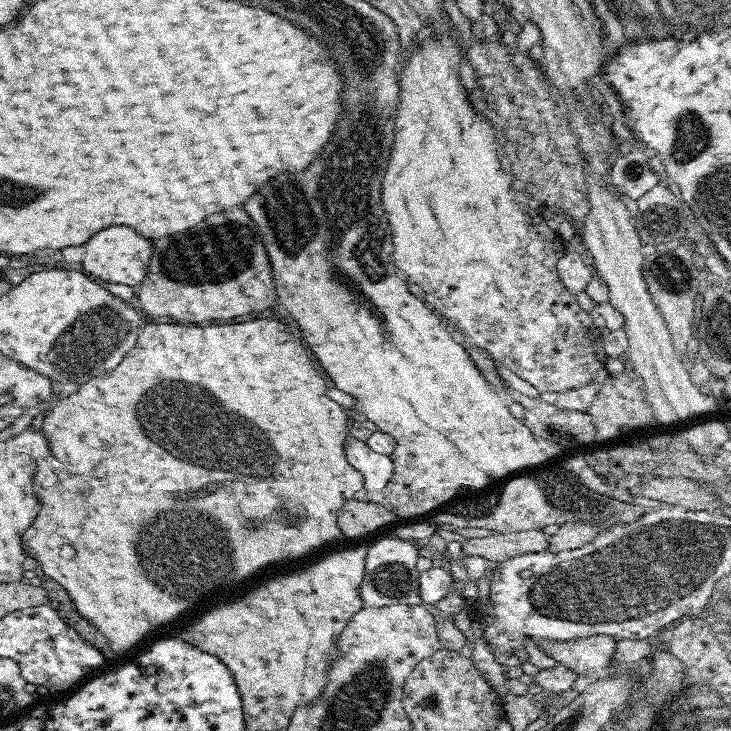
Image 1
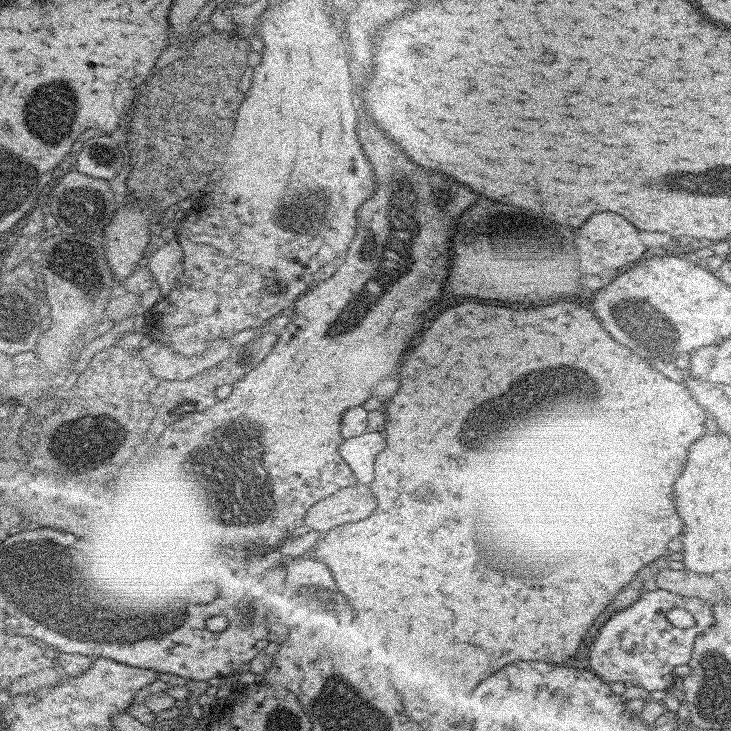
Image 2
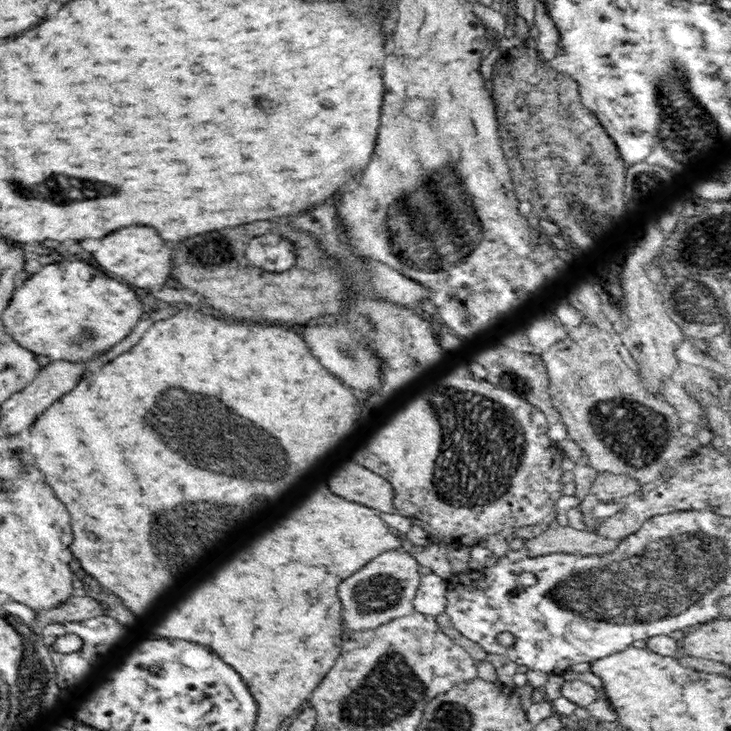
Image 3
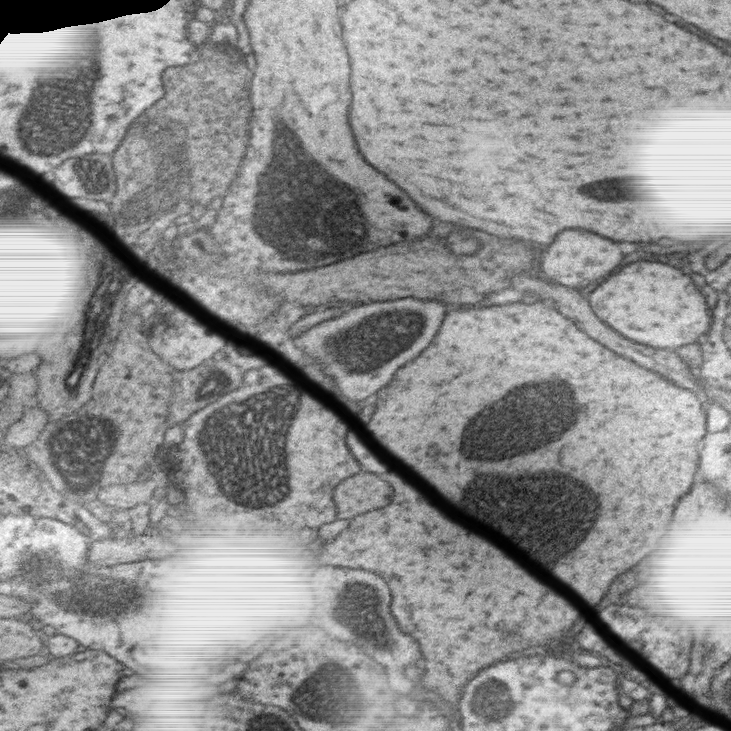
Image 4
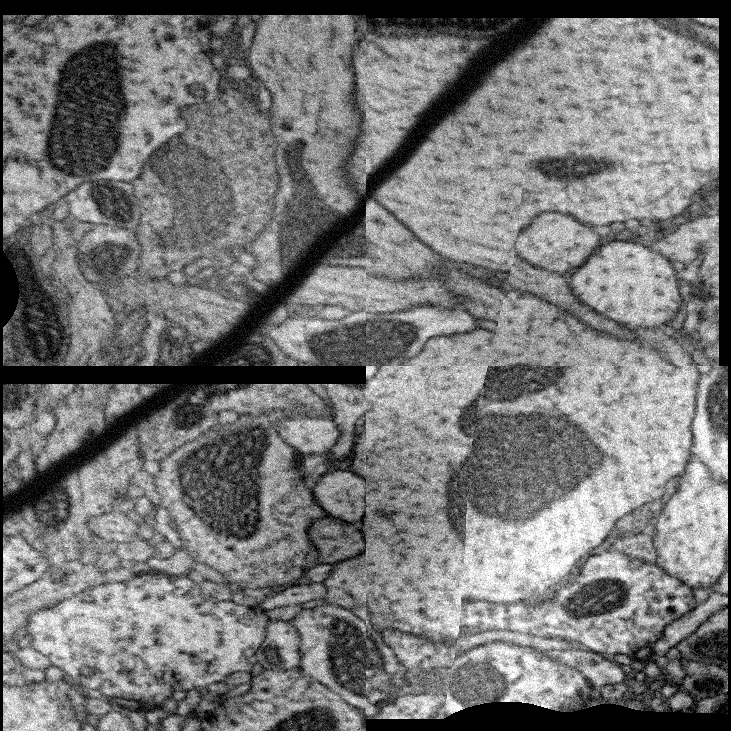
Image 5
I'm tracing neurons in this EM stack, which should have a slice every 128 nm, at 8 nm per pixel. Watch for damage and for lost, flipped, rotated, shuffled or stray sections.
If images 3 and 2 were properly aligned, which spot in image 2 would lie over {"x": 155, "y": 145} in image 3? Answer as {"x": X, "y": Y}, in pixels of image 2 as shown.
{"x": 574, "y": 135}

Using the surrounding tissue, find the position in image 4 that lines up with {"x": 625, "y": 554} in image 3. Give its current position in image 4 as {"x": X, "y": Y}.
{"x": 99, "y": 560}

